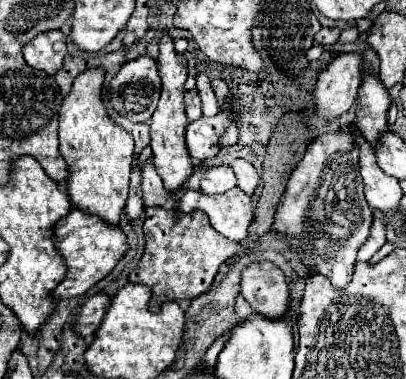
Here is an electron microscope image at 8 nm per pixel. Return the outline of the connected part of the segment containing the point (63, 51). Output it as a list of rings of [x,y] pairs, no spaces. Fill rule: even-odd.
[[[49,31],[25,45],[25,61],[29,67],[55,75],[63,67],[67,55],[67,37],[61,31]]]

